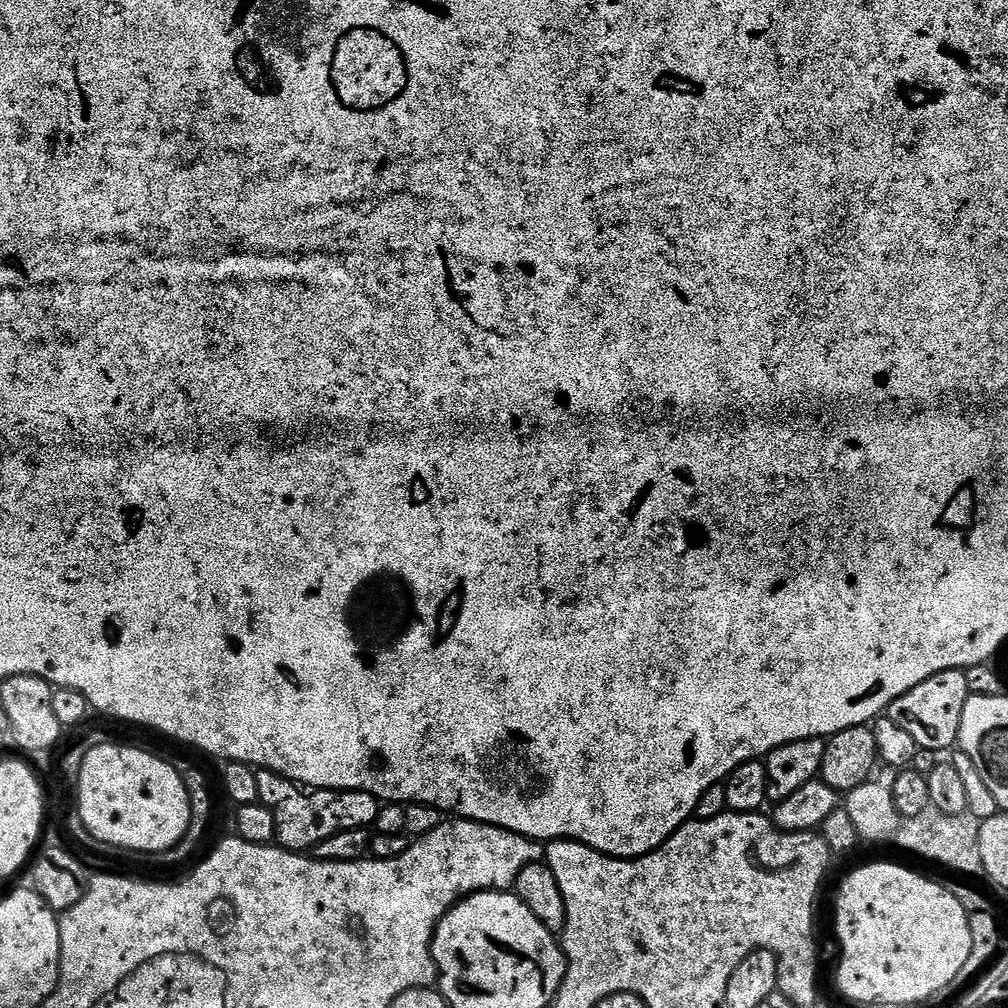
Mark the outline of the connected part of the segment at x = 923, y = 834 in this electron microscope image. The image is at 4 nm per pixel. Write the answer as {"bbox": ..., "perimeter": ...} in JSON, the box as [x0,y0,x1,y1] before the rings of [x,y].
{"bbox":[894,810,982,878],"perimeter":[[[929,810],[918,814],[914,818],[904,820],[896,829],[894,843],[924,860],[933,860],[940,864],[941,869],[951,870],[957,874],[972,878],[975,872],[982,869],[982,858],[978,850],[978,834],[980,833],[981,821],[973,816],[954,814],[942,814],[935,810]]]}

